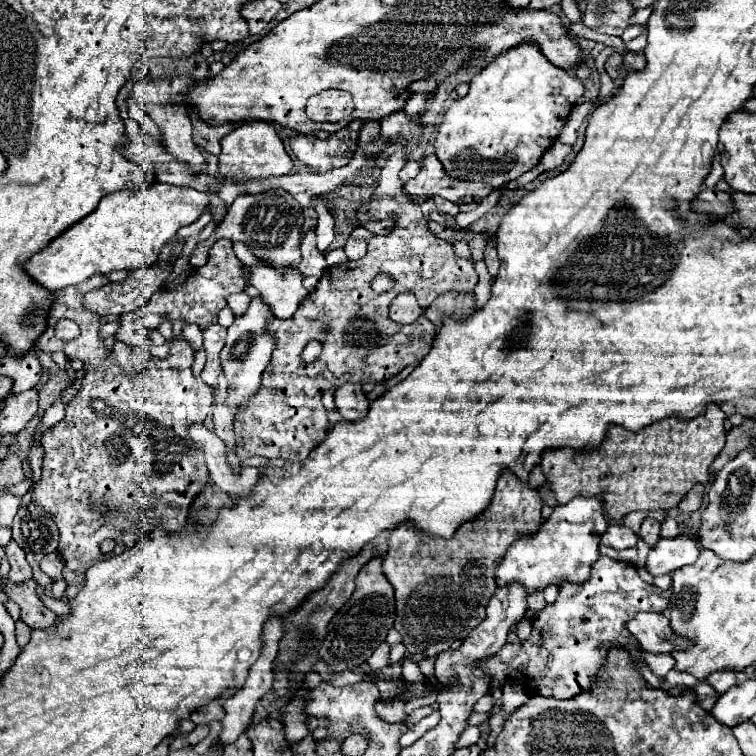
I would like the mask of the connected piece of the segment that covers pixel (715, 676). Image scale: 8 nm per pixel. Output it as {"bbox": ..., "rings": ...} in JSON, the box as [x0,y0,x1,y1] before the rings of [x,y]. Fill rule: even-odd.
{"bbox":[706,669,736,695],"rings":[[[720,669],[716,673],[710,673],[706,681],[716,689],[716,693],[722,695],[724,691],[728,691],[730,687],[736,685],[736,671],[732,671],[732,669]]]}

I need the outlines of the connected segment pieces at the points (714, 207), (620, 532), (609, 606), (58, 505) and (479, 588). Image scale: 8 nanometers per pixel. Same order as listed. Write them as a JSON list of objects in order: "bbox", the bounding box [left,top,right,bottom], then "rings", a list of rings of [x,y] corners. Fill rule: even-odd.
[{"bbox":[690,185,732,215],"rings":[[[702,185],[702,191],[696,195],[696,199],[690,205],[692,205],[692,211],[696,211],[696,213],[724,215],[724,213],[732,211],[730,195],[716,187],[706,187],[706,185]]]},{"bbox":[602,523,638,549],"rings":[[[610,523],[606,533],[602,535],[602,545],[608,545],[608,547],[614,547],[614,549],[626,549],[626,547],[634,547],[638,541],[638,535],[620,525],[620,523]]]},{"bbox":[474,557,670,699],"rings":[[[600,557],[592,565],[592,573],[590,573],[588,581],[584,581],[584,583],[562,581],[560,583],[558,599],[554,603],[546,605],[538,613],[532,639],[520,641],[518,635],[514,631],[510,631],[508,641],[500,649],[500,653],[496,653],[492,657],[484,657],[484,659],[476,661],[474,665],[476,665],[476,669],[480,669],[488,675],[490,691],[500,689],[510,679],[510,681],[522,681],[524,685],[528,685],[530,691],[538,691],[540,695],[556,697],[556,699],[568,699],[568,697],[580,693],[580,689],[588,689],[590,677],[600,667],[600,661],[604,661],[604,649],[608,649],[612,643],[614,645],[624,645],[632,653],[634,659],[642,659],[642,649],[640,649],[638,641],[632,637],[632,633],[626,629],[626,623],[638,611],[656,611],[656,613],[660,611],[660,613],[664,613],[664,611],[668,611],[668,607],[670,607],[670,589],[664,591],[656,585],[650,585],[650,583],[642,581],[632,563],[616,561],[616,559],[610,559],[610,557]]]},{"bbox":[32,275,214,599],"rings":[[[92,275],[80,285],[52,293],[54,303],[46,319],[46,329],[36,341],[40,351],[62,351],[70,361],[82,361],[86,371],[80,391],[66,407],[64,419],[48,427],[42,435],[42,447],[46,451],[42,481],[32,487],[32,501],[56,515],[60,531],[58,553],[64,557],[62,575],[68,583],[68,599],[78,595],[86,581],[86,571],[94,563],[124,553],[158,525],[164,525],[168,531],[180,531],[186,525],[192,497],[210,479],[204,453],[192,447],[186,433],[190,423],[202,423],[206,419],[214,401],[212,387],[196,381],[192,373],[192,345],[182,335],[174,337],[170,339],[166,359],[152,357],[146,361],[142,375],[124,373],[114,361],[114,351],[100,337],[102,315],[84,307],[84,295],[88,291],[110,283],[106,275]],[[60,317],[80,325],[78,339],[60,341],[54,337],[54,325]],[[92,401],[108,401],[116,413],[100,413]],[[132,417],[140,421],[136,433],[128,429]],[[106,539],[116,541],[114,553],[100,551],[100,543]]]},{"bbox":[382,469,542,657],"rings":[[[504,469],[498,477],[500,481],[496,483],[494,497],[480,513],[480,517],[462,523],[454,537],[444,539],[438,535],[430,535],[420,531],[412,521],[404,521],[398,527],[392,529],[390,539],[388,539],[388,553],[384,557],[382,569],[388,581],[394,585],[396,591],[396,621],[394,627],[402,635],[402,643],[414,653],[424,653],[428,657],[434,657],[446,649],[456,639],[464,639],[482,619],[486,613],[486,605],[490,597],[496,593],[496,567],[500,565],[504,553],[516,541],[516,537],[524,533],[534,533],[536,525],[540,525],[540,509],[542,509],[542,499],[540,491],[534,489],[530,483],[520,481],[510,469]]]}]

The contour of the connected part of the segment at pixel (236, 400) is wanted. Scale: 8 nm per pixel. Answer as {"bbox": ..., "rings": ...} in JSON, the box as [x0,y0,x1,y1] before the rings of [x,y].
{"bbox":[220,297,276,411],"rings":[[[254,297],[248,305],[248,309],[242,315],[236,315],[234,323],[228,327],[226,343],[222,347],[220,359],[222,359],[222,369],[228,379],[228,405],[232,411],[240,411],[250,399],[254,399],[260,391],[260,381],[266,365],[270,363],[272,351],[276,347],[276,337],[268,331],[268,325],[274,321],[274,313],[270,305],[262,301],[262,297]]]}

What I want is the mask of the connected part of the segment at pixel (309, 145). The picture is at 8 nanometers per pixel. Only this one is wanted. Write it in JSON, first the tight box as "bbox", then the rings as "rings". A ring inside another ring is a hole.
{"bbox":[290,127,358,173],"rings":[[[348,127],[332,133],[328,139],[320,141],[314,135],[294,135],[290,137],[290,149],[308,165],[314,173],[324,173],[334,167],[346,165],[356,151],[358,133],[352,133]]]}

